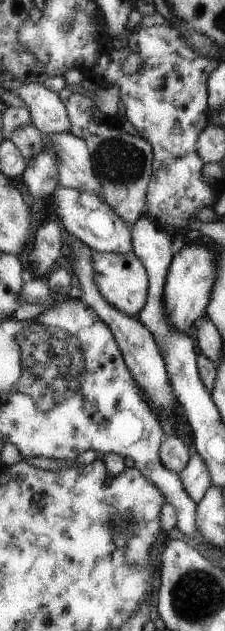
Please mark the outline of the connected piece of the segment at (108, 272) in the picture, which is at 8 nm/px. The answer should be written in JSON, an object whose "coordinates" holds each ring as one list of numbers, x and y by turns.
{"coordinates":[[130,251,128,253,93,252,94,279,98,291,111,306,130,317,136,317,144,307,148,280,140,260]]}

